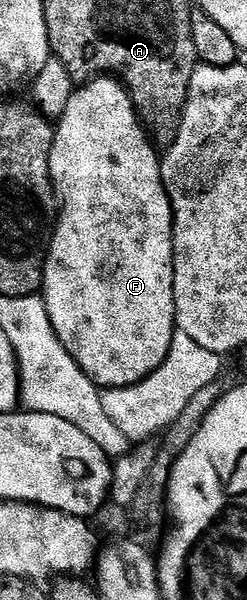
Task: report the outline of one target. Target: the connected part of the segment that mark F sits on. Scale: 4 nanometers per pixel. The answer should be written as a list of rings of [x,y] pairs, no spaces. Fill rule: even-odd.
[[[101,75],[101,76],[99,76],[99,77],[97,77],[97,78],[95,78],[95,79],[92,79],[92,80],[89,80],[89,81],[88,81],[88,82],[87,82],[87,83],[84,83],[84,84],[81,84],[81,85],[80,85],[80,86],[79,86],[79,88],[77,88],[77,89],[76,89],[76,90],[75,90],[75,92],[73,92],[73,95],[72,95],[72,97],[71,97],[71,98],[70,98],[70,99],[69,99],[69,102],[68,102],[68,103],[66,103],[66,105],[65,105],[65,111],[64,111],[64,113],[63,113],[63,114],[61,114],[61,116],[60,116],[60,117],[59,117],[59,118],[58,118],[58,120],[57,120],[57,121],[56,121],[56,122],[55,122],[55,125],[56,125],[56,134],[54,134],[54,135],[53,135],[53,137],[52,137],[52,150],[50,150],[50,151],[49,151],[49,153],[48,153],[48,173],[49,173],[49,175],[50,175],[50,176],[52,176],[52,185],[53,185],[53,187],[54,187],[54,188],[56,188],[56,189],[57,189],[57,193],[56,193],[56,197],[57,197],[57,199],[58,199],[58,200],[60,200],[60,214],[58,214],[58,215],[57,215],[57,217],[56,217],[56,230],[54,230],[54,231],[53,231],[53,233],[52,233],[52,242],[50,242],[50,243],[49,243],[49,245],[48,245],[48,258],[46,258],[46,259],[45,259],[45,261],[44,261],[44,293],[43,293],[43,292],[42,292],[42,300],[43,300],[43,304],[44,304],[44,309],[45,309],[45,311],[46,311],[46,312],[47,312],[47,313],[48,313],[48,319],[49,319],[49,323],[50,323],[50,324],[51,324],[51,325],[52,325],[52,330],[53,330],[53,332],[54,332],[54,333],[55,333],[55,334],[56,334],[56,337],[57,337],[57,339],[58,339],[58,340],[59,340],[59,341],[60,341],[60,343],[61,343],[61,344],[63,344],[63,345],[64,345],[64,349],[65,349],[65,351],[67,351],[67,352],[68,352],[68,354],[69,354],[69,356],[70,356],[70,357],[71,357],[71,358],[72,358],[72,360],[73,360],[73,362],[74,362],[74,364],[75,364],[75,365],[76,365],[76,366],[77,366],[77,368],[78,368],[78,369],[79,369],[79,370],[80,370],[80,372],[81,372],[81,373],[82,373],[82,374],[83,374],[83,375],[84,375],[84,377],[86,377],[86,378],[87,378],[87,379],[88,379],[88,380],[89,380],[89,381],[91,381],[91,382],[92,382],[92,384],[93,384],[93,385],[94,385],[94,386],[97,386],[97,387],[103,387],[103,388],[104,388],[104,389],[112,389],[112,388],[124,388],[124,387],[126,387],[126,386],[127,386],[127,385],[132,385],[132,384],[138,384],[138,383],[139,383],[139,382],[140,382],[140,381],[141,381],[141,380],[143,380],[143,378],[144,378],[144,377],[147,377],[147,376],[148,376],[148,374],[149,374],[149,373],[150,373],[150,372],[152,372],[152,370],[154,370],[154,369],[156,369],[156,368],[157,368],[157,367],[158,367],[158,366],[159,366],[159,365],[160,365],[160,364],[161,364],[161,363],[162,363],[162,362],[163,362],[163,361],[164,361],[164,359],[165,359],[165,357],[167,357],[167,353],[168,353],[168,348],[170,348],[170,346],[171,346],[171,344],[172,344],[172,341],[173,341],[173,338],[174,338],[174,310],[173,310],[173,307],[172,307],[172,282],[171,282],[171,280],[170,280],[170,266],[171,266],[171,263],[172,263],[172,236],[171,236],[171,234],[170,234],[170,225],[169,225],[169,222],[168,222],[168,221],[167,221],[167,220],[166,220],[166,217],[165,217],[165,214],[164,214],[164,217],[163,217],[163,215],[162,215],[162,214],[160,214],[160,201],[161,201],[161,205],[162,205],[162,198],[163,198],[163,197],[164,197],[164,186],[163,186],[163,185],[161,185],[161,183],[160,183],[160,163],[161,163],[161,158],[160,158],[160,157],[159,157],[159,156],[158,156],[158,153],[155,153],[155,151],[154,151],[154,150],[152,150],[152,149],[140,149],[140,140],[142,140],[142,139],[143,139],[143,137],[144,137],[144,133],[145,133],[145,130],[144,130],[144,129],[143,129],[143,128],[142,128],[142,125],[141,125],[141,122],[140,122],[140,121],[139,121],[139,120],[138,120],[138,118],[137,118],[137,116],[136,116],[136,110],[135,110],[135,109],[133,109],[133,107],[132,107],[132,98],[131,98],[131,97],[129,97],[129,95],[128,95],[128,93],[127,93],[127,90],[126,90],[126,89],[125,89],[125,88],[124,88],[124,86],[123,86],[123,84],[121,84],[121,82],[120,82],[120,81],[119,81],[119,80],[116,80],[116,79],[113,79],[113,78],[112,78],[112,77],[111,77],[111,76],[108,76],[108,75]]]

